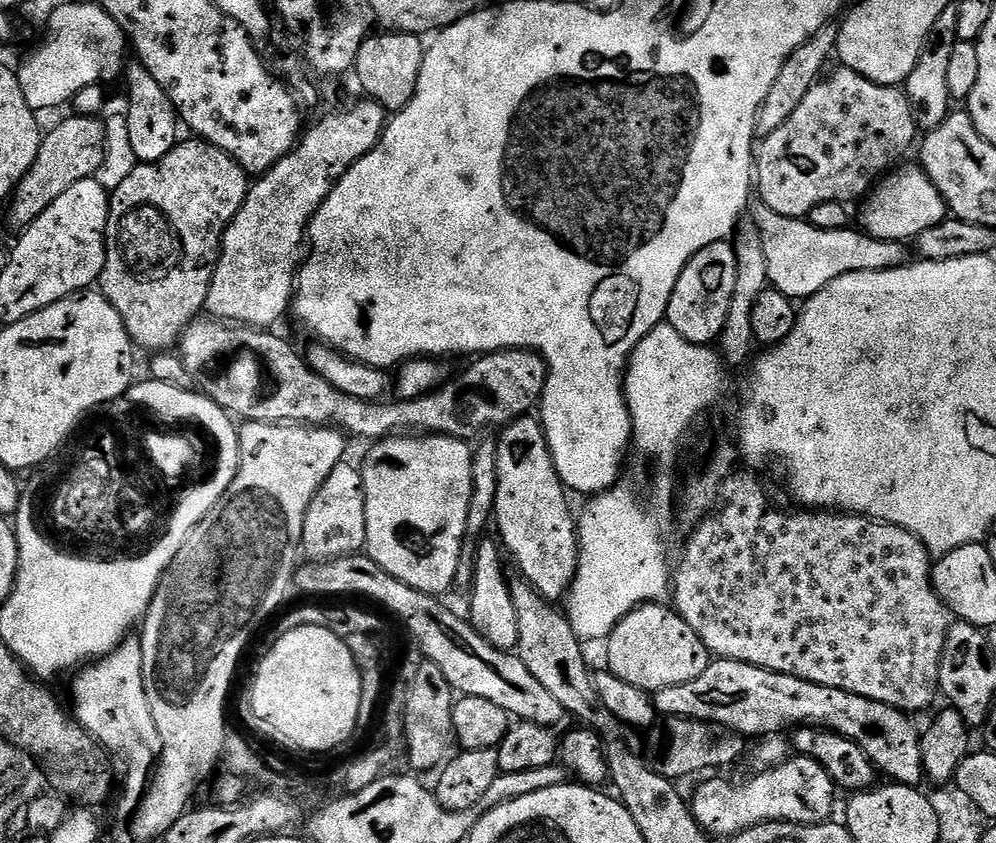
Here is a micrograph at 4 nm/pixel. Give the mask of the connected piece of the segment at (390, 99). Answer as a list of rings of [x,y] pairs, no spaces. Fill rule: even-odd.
[[[387,30],[369,34],[358,50],[354,69],[354,76],[360,79],[360,88],[364,91],[361,93],[382,105],[385,113],[400,112],[418,90],[418,74],[422,74],[425,51],[425,41],[414,34]]]

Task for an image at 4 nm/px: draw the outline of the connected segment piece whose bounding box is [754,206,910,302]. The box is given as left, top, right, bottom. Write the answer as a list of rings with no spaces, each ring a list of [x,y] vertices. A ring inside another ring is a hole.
[[[757,208],[754,223],[760,234],[762,250],[766,250],[769,285],[789,296],[793,302],[803,302],[818,294],[818,290],[847,272],[881,272],[902,268],[909,263],[909,245],[899,240],[876,240],[852,226],[818,230],[803,219],[791,220],[774,214],[769,208]]]

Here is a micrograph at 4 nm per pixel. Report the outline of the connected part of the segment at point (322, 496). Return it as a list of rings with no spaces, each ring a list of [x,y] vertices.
[[[341,462],[330,470],[326,482],[314,494],[306,510],[302,552],[316,562],[337,560],[343,556],[355,556],[366,548],[366,494],[364,474],[359,467]]]

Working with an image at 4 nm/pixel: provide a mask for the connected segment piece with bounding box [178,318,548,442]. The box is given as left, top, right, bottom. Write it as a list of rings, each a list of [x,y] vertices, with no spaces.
[[[197,318],[192,321],[192,325],[186,329],[183,338],[178,345],[178,355],[181,362],[186,366],[186,370],[194,381],[195,387],[199,389],[203,395],[212,399],[218,406],[222,406],[225,412],[233,417],[239,418],[241,421],[262,422],[263,424],[303,424],[305,426],[331,426],[349,437],[357,436],[360,440],[368,440],[367,442],[379,442],[387,440],[401,434],[431,434],[434,436],[453,436],[456,440],[467,441],[468,428],[472,432],[484,432],[480,434],[488,434],[491,428],[495,430],[503,430],[507,424],[513,424],[515,420],[521,420],[524,416],[529,415],[539,405],[540,396],[544,393],[544,383],[548,377],[548,368],[541,360],[537,352],[530,352],[527,348],[507,348],[504,352],[489,352],[481,355],[479,358],[473,359],[472,364],[465,370],[461,376],[449,379],[440,385],[435,392],[427,392],[426,395],[420,396],[417,400],[401,400],[397,399],[396,404],[388,404],[389,402],[381,402],[378,400],[363,400],[362,398],[350,398],[350,394],[342,394],[342,390],[338,390],[334,386],[330,386],[330,382],[326,382],[326,378],[322,378],[312,369],[307,359],[303,355],[296,353],[296,348],[288,340],[283,340],[280,336],[275,336],[275,331],[261,330],[251,326],[245,326],[240,322],[225,322],[215,318]]]

